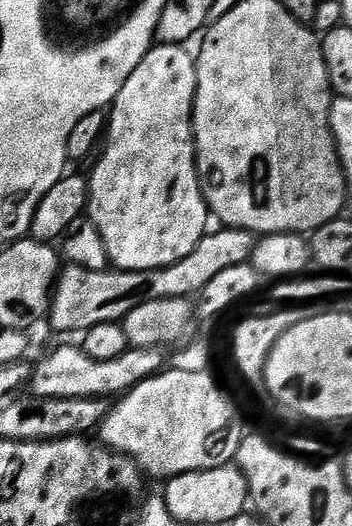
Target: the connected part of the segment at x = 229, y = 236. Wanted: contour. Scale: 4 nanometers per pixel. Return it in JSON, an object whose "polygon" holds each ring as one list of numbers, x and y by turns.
{"polygon":[[220,227,217,230,217,233,205,232,194,251,170,267,150,271,113,271,111,268,86,271,77,265,61,268,60,276,56,278,56,288,52,290,52,308,46,316,47,324,52,324,60,333,80,335,85,329,98,327,98,323,123,322,134,307,154,299,195,298,204,290,206,283,222,271,249,262,258,240,257,234,248,229]]}

